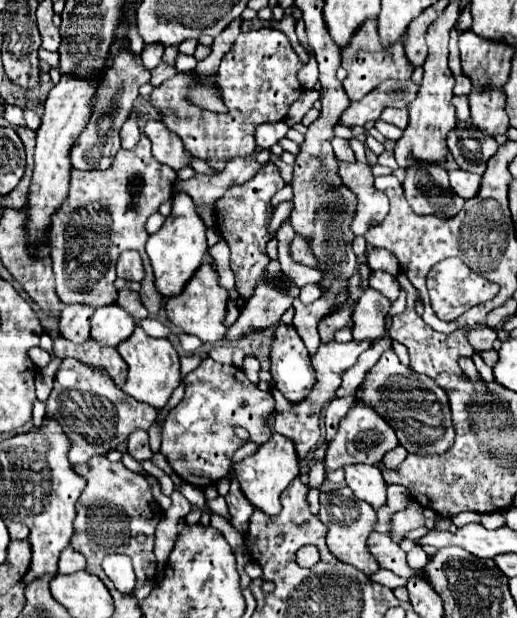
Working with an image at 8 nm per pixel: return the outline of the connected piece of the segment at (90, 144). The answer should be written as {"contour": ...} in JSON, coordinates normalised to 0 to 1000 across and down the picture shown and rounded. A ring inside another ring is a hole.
{"contour":[[[244,71],[240,81],[221,94],[221,107],[209,113],[209,123],[205,123],[197,142],[190,146],[190,162],[186,162],[186,175],[174,191],[174,201],[155,217],[155,223],[147,227],[147,233],[135,246],[143,272],[151,272],[151,275],[205,275],[205,272],[213,272],[217,256],[232,243],[228,214],[232,214],[236,201],[244,197],[259,162],[267,159],[267,142],[275,136],[282,136],[286,129],[290,129],[290,117],[275,107],[271,94],[251,87],[248,71]]]}

